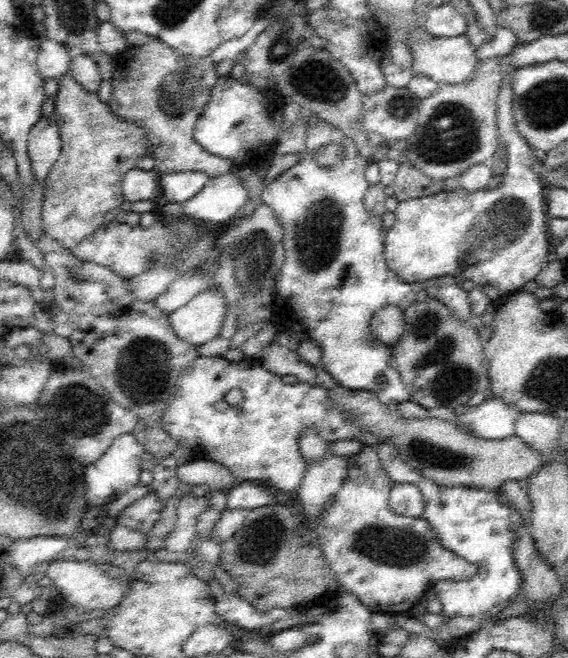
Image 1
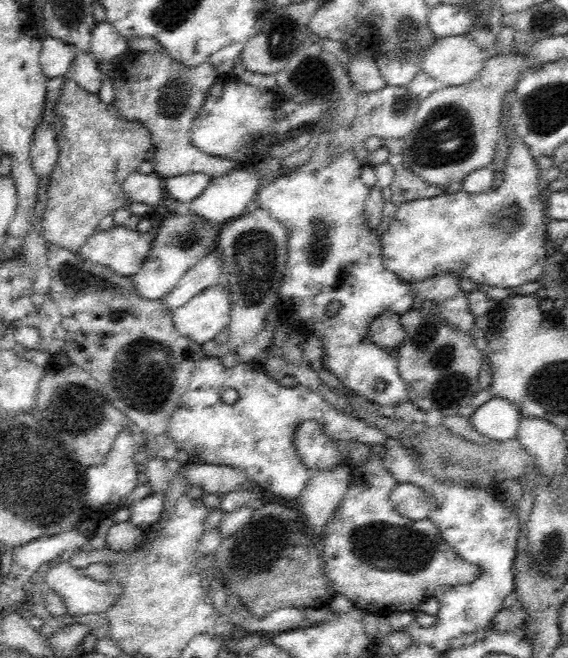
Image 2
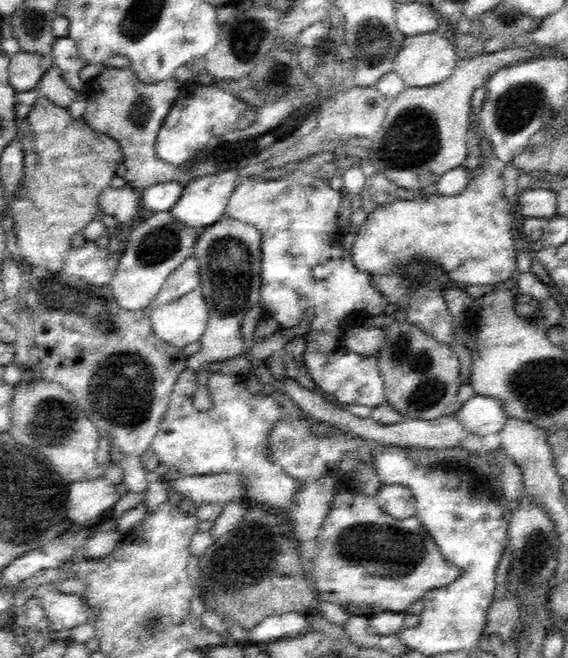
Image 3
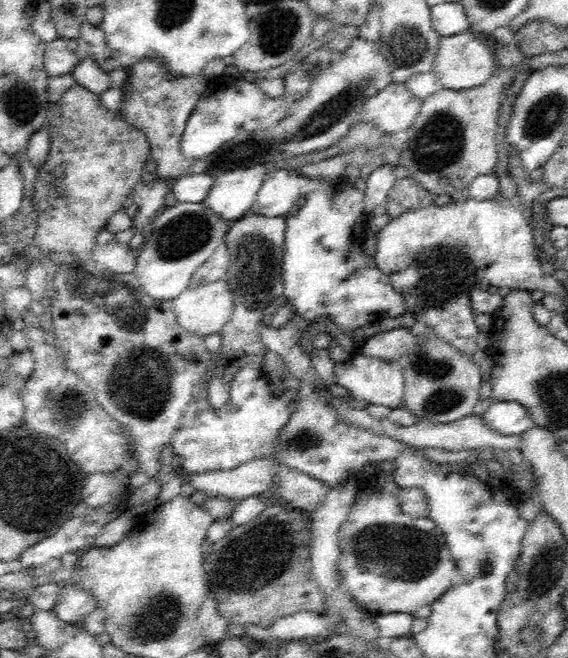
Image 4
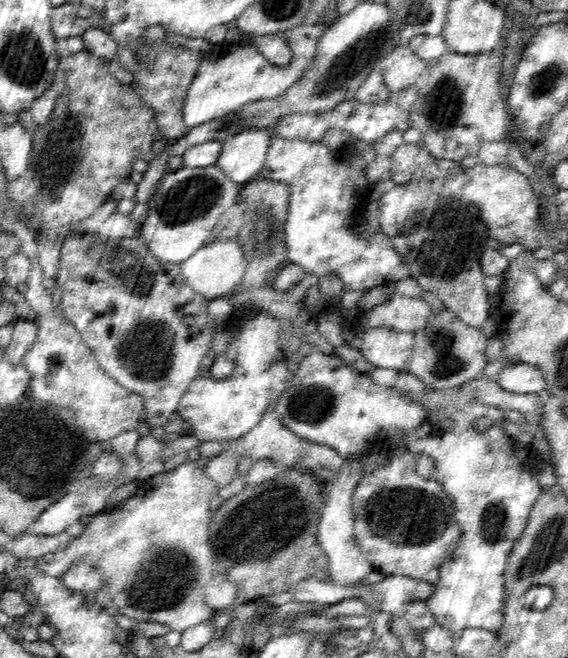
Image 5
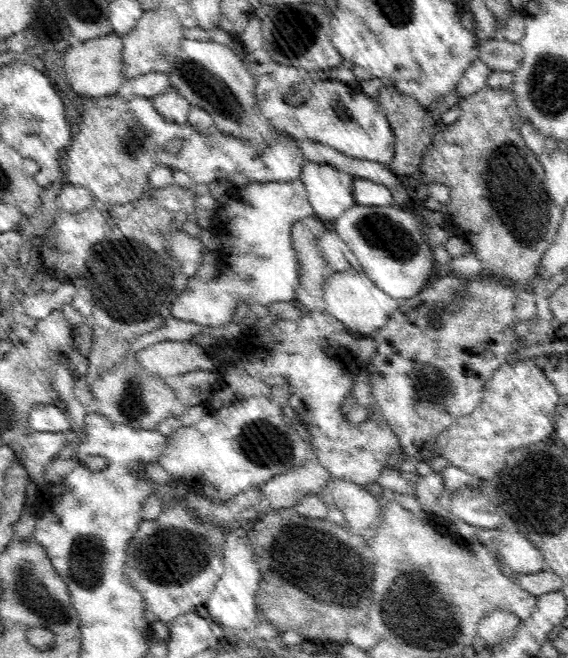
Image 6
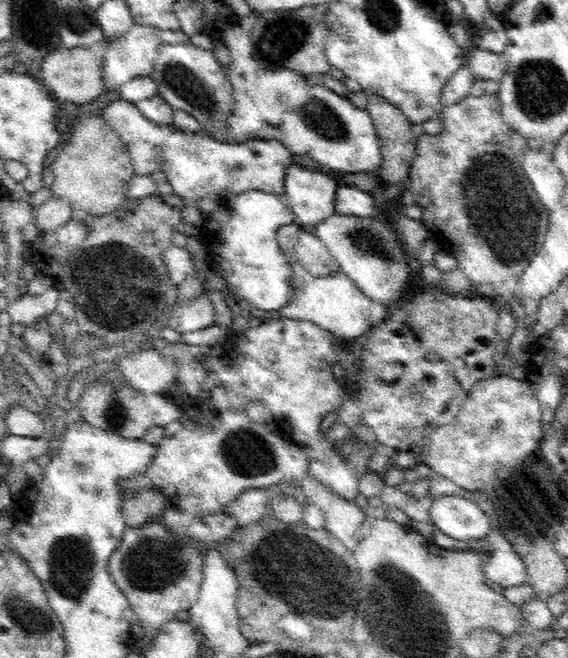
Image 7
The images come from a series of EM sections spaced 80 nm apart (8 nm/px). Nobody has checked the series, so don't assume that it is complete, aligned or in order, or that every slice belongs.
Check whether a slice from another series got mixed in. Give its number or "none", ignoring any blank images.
none

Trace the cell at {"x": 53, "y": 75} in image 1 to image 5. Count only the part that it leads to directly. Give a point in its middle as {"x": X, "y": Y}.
{"x": 71, "y": 21}

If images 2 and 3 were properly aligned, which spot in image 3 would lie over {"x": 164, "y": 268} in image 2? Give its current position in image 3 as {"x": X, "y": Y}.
{"x": 139, "y": 278}

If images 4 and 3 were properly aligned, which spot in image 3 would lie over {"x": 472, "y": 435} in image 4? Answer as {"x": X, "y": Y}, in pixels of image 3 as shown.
{"x": 453, "y": 433}

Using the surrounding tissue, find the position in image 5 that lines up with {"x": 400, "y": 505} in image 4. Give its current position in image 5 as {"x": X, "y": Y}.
{"x": 410, "y": 467}

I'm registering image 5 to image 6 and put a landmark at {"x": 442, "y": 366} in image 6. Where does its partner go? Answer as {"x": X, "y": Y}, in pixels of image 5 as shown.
{"x": 134, "y": 330}

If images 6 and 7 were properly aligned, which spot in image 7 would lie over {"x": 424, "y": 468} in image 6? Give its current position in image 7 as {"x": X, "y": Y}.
{"x": 405, "y": 476}

